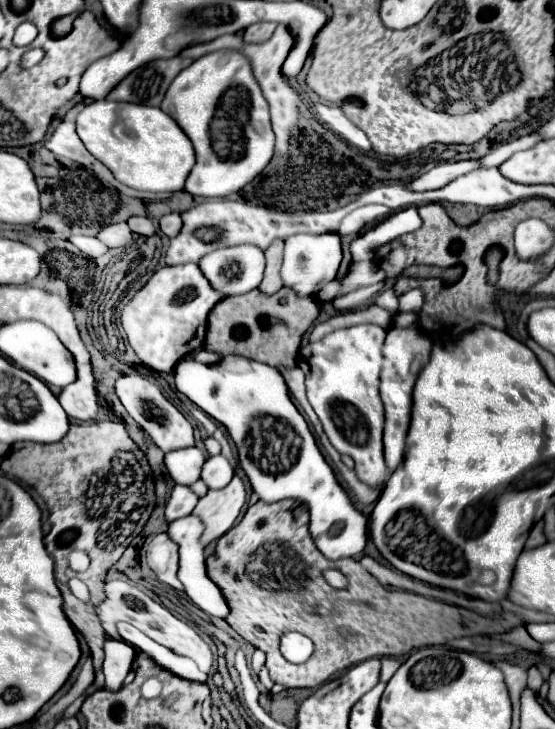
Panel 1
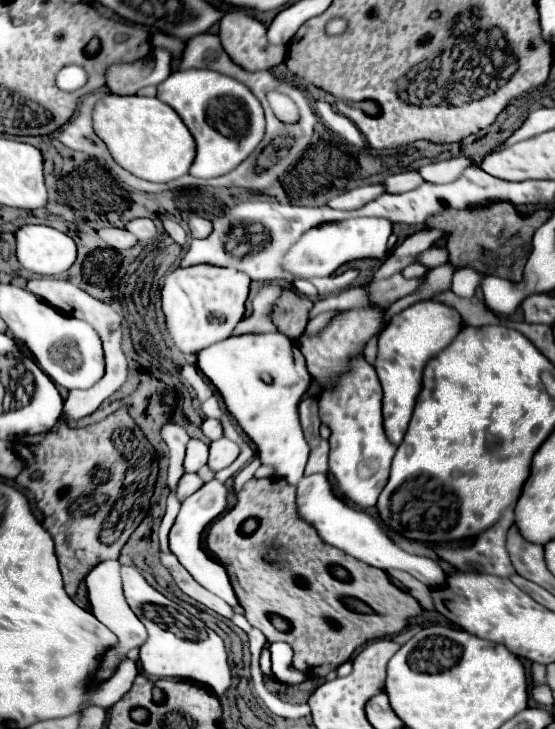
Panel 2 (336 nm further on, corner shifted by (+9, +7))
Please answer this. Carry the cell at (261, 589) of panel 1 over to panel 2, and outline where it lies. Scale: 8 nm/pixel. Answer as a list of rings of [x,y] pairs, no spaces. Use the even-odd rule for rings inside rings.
[[[253,478],[241,492],[237,492],[237,504],[219,516],[207,530],[207,548],[209,552],[225,566],[239,604],[245,610],[245,618],[251,626],[259,628],[269,642],[287,642],[293,648],[293,668],[305,670],[307,678],[325,678],[339,664],[347,662],[357,646],[363,646],[369,640],[385,638],[401,632],[407,626],[407,618],[421,614],[421,604],[403,588],[397,588],[389,576],[365,562],[359,562],[345,552],[319,540],[313,526],[299,520],[295,506],[295,488],[283,478]],[[255,518],[257,528],[251,534],[241,530],[243,522]],[[351,602],[363,602],[365,610],[347,608]],[[271,616],[283,616],[289,622],[287,632],[279,632],[271,624]]]

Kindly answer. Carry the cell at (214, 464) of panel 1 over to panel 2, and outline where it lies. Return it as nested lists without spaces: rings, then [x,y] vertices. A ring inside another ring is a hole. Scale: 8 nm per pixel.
[[[219,438],[209,444],[209,462],[207,466],[213,472],[227,468],[239,456],[239,446],[227,438]]]

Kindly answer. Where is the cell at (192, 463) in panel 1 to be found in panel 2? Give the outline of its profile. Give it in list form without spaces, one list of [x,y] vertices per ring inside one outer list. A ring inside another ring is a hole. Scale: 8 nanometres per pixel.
[[[189,440],[187,444],[187,454],[183,460],[183,468],[185,472],[197,472],[201,466],[207,464],[207,456],[209,456],[209,446],[201,440]]]

